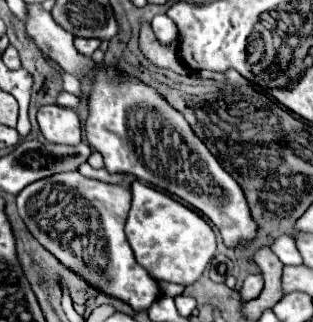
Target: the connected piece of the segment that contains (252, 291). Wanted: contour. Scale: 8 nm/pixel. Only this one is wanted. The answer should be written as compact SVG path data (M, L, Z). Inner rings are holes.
M252 274L245 278L242 288L240 288L240 298L242 302L247 302L257 298L264 288L264 280L262 280L262 274Z

